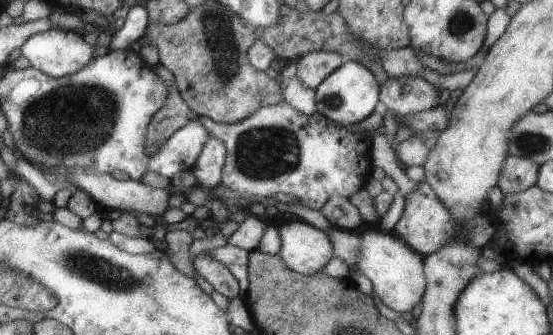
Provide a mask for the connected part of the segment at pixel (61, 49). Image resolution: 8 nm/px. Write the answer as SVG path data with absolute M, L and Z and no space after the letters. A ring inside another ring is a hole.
M55 27L28 36L19 48L20 55L24 56L33 68L39 69L51 78L79 72L98 56L95 47L86 43L76 30L63 31Z

